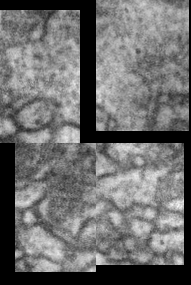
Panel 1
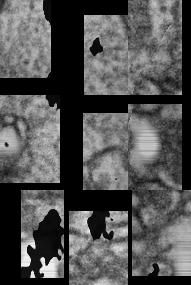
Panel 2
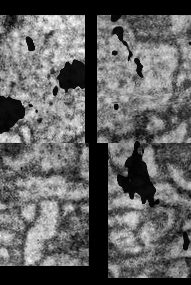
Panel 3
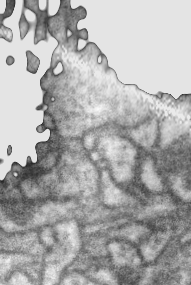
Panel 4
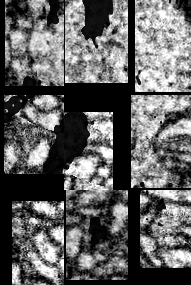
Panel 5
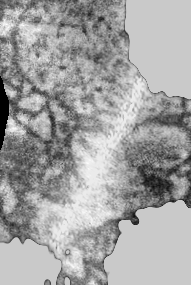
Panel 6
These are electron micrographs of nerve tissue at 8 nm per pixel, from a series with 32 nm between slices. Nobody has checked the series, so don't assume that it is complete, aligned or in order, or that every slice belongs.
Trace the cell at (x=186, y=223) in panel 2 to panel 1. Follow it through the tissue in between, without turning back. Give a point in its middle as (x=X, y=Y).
(x=35, y=239)

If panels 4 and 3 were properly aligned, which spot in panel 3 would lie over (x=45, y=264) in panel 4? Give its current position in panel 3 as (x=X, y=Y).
(x=27, y=240)

